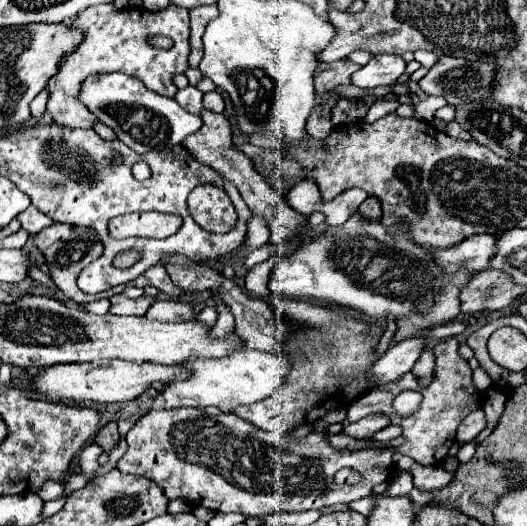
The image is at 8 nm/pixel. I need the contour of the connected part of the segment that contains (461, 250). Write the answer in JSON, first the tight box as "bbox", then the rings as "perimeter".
{"bbox":[433,234,497,274],"perimeter":[[[479,234],[461,242],[461,246],[453,246],[449,250],[433,250],[437,264],[447,270],[447,274],[455,274],[457,268],[465,266],[473,272],[481,272],[489,268],[493,256],[497,252],[497,238],[491,234]]]}

